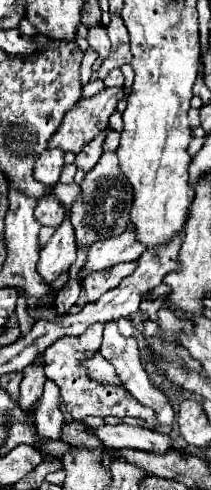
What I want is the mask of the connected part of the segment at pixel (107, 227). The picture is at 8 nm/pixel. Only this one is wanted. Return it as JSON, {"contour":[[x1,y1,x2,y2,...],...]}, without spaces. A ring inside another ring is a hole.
{"contour":[[105,152,101,156,101,160,95,164,95,168,85,176,81,188,83,188,83,196,81,196,81,200,77,200,77,204,73,204,73,228,75,228,75,236,77,236,77,260,73,262,73,268,69,270,67,284,61,288,61,292,57,296,57,308,61,308,61,314,65,314,77,302,77,298,81,294,81,282,83,282,81,268,87,260,89,246,97,240,117,236,117,234,127,230,129,204,133,200,133,192,129,192,129,182,121,176,121,172,117,172,117,154,115,152]]}

